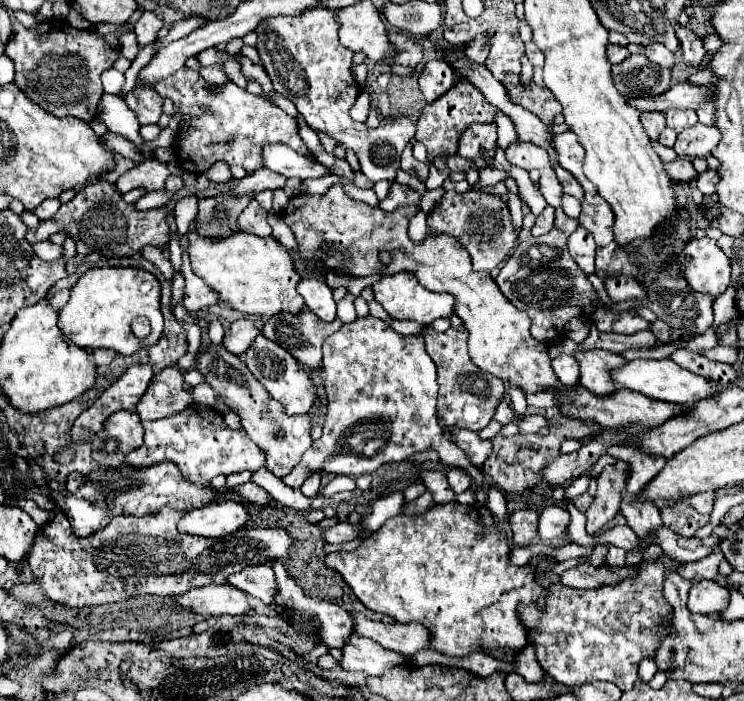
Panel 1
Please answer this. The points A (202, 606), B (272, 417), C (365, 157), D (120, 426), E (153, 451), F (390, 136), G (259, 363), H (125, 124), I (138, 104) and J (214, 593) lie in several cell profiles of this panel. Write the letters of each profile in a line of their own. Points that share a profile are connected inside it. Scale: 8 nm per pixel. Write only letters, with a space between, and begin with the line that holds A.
A J
B
C F
D
E
G
H
I

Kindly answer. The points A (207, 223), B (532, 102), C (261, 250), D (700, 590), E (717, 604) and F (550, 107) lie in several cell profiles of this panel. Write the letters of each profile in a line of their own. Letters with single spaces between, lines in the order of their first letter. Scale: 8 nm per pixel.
A
B F
C
D E

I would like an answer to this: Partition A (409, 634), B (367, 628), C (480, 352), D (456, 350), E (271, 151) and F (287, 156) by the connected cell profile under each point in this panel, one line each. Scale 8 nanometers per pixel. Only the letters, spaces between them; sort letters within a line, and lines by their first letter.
A B
C
D
E F

